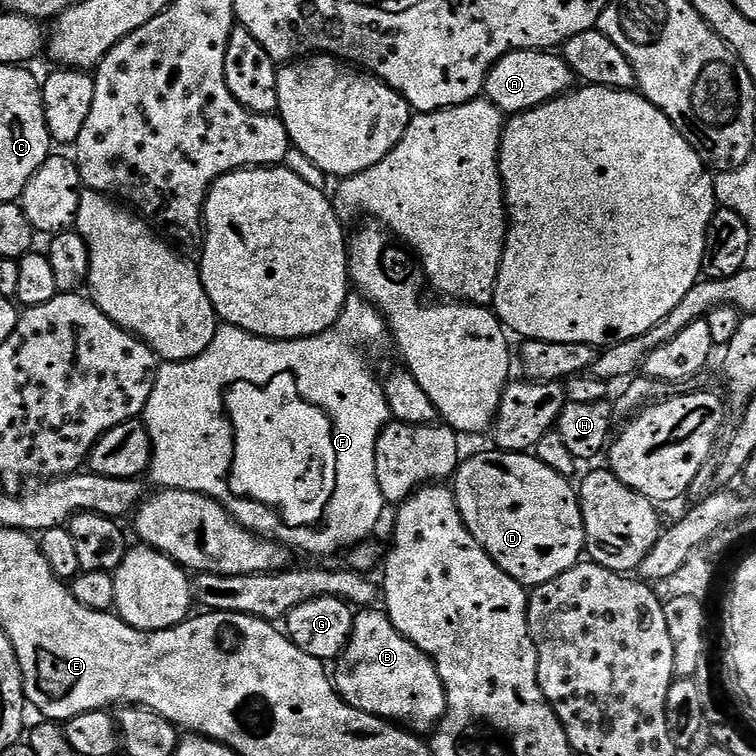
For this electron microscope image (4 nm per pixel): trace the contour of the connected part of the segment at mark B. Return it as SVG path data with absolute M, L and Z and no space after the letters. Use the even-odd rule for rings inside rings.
M379 607L362 608L353 615L348 644L334 667L336 690L351 708L390 720L413 733L431 733L448 708L436 663L407 640L390 622L387 611Z

